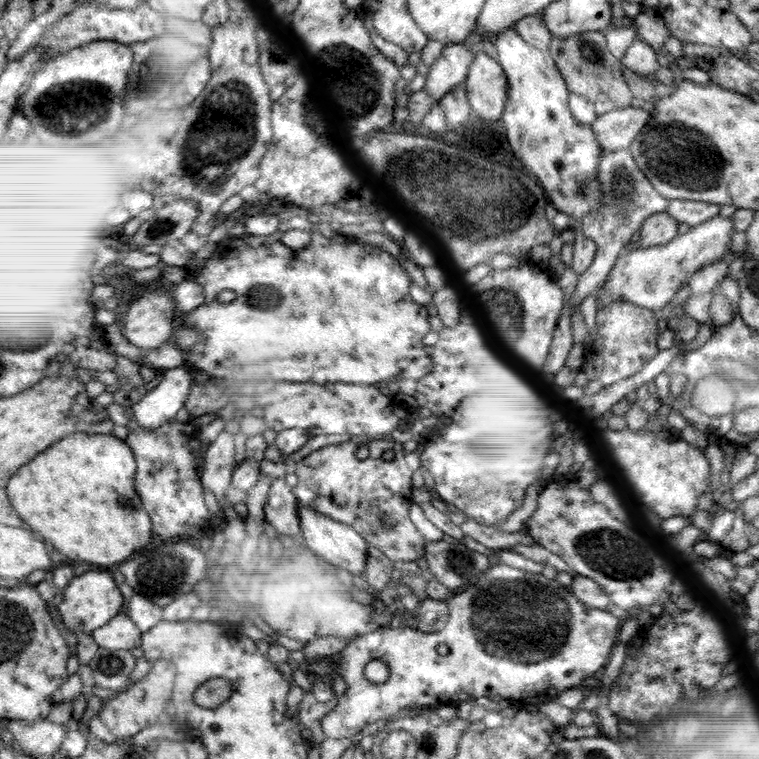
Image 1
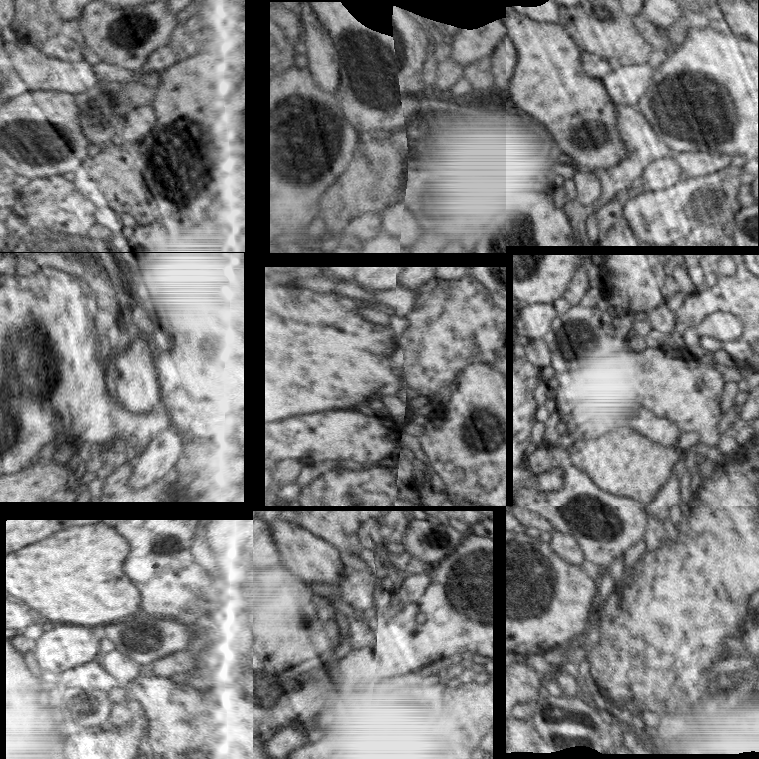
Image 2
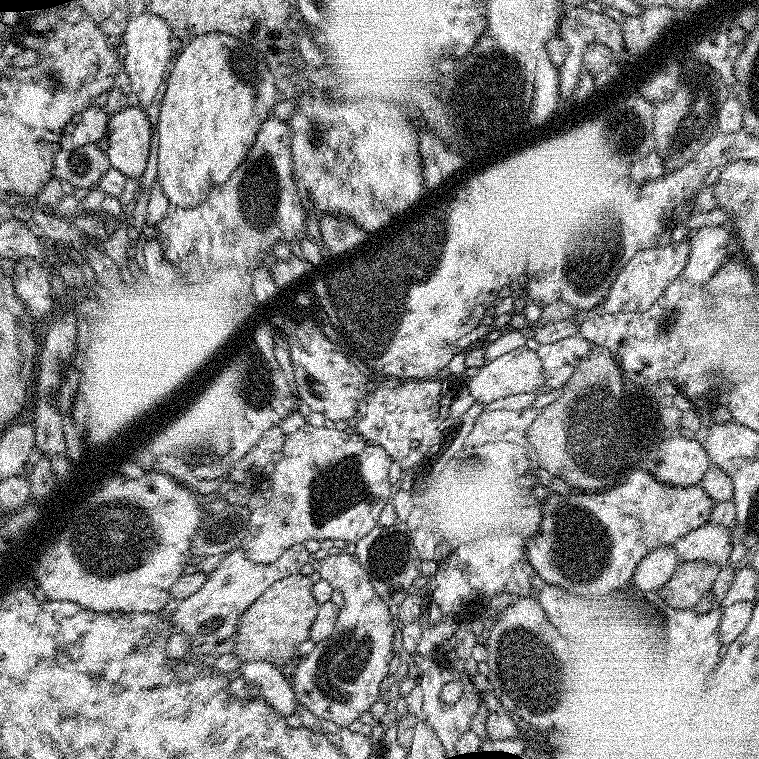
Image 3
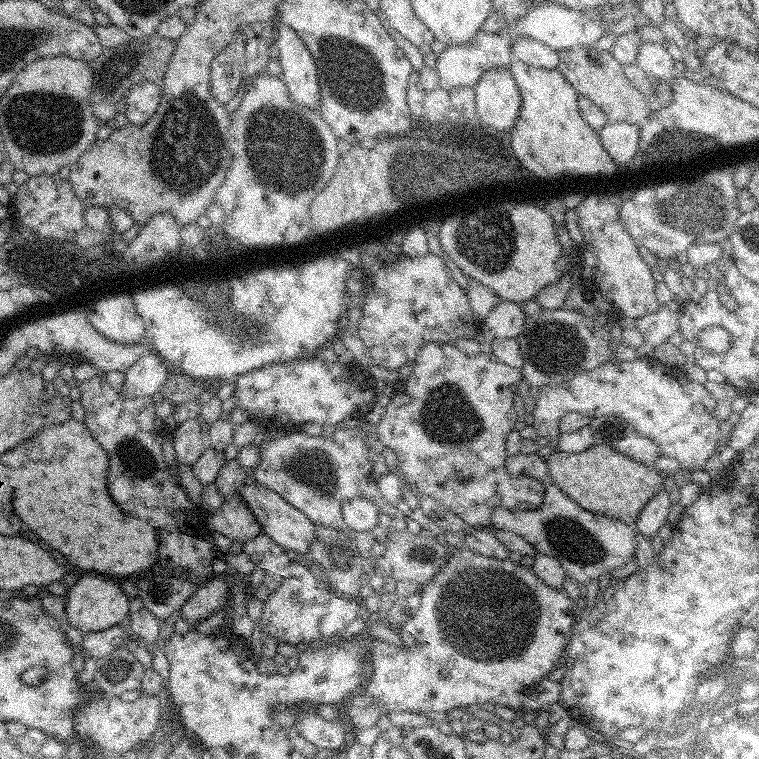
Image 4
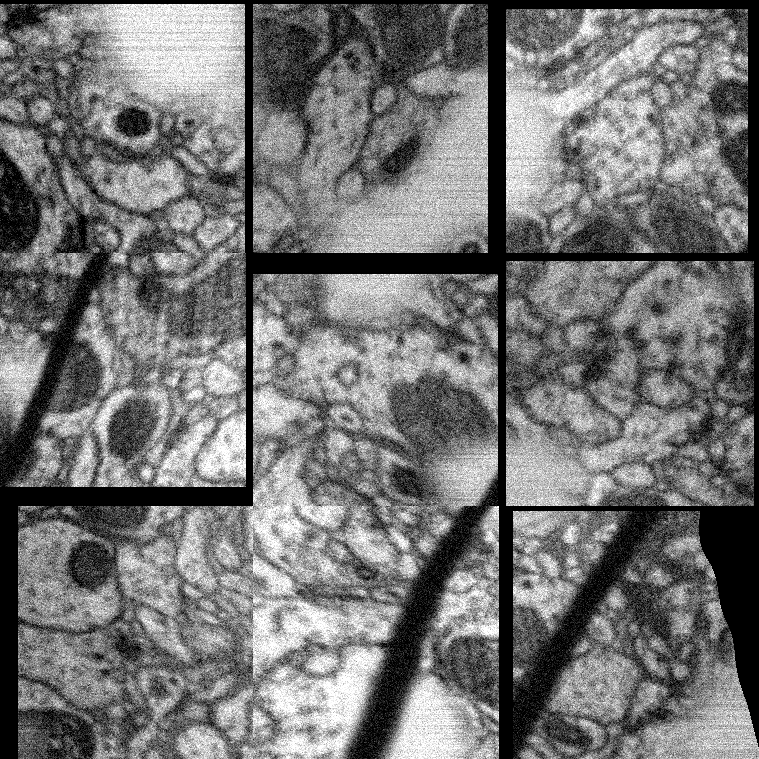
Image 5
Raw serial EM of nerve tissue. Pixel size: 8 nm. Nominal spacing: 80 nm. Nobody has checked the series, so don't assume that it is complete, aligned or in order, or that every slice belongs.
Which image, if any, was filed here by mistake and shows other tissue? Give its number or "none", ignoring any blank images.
none

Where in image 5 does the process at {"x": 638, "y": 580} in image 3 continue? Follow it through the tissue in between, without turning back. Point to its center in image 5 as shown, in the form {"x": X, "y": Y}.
{"x": 441, "y": 81}

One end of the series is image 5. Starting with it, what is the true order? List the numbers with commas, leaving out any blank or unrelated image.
5, 1, 2, 4, 3

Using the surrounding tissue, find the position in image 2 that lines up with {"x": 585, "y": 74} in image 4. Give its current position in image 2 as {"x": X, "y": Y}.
{"x": 588, "y": 26}

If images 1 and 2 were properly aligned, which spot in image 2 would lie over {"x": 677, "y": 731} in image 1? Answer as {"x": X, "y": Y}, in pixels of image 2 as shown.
{"x": 662, "y": 718}

